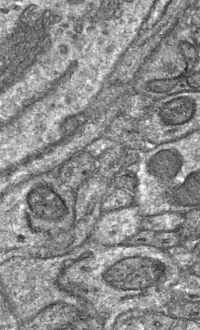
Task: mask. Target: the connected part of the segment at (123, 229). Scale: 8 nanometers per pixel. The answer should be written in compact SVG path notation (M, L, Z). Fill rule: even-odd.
M134 204L102 212L93 228L90 239L106 246L124 244L141 230L142 219L143 216Z

